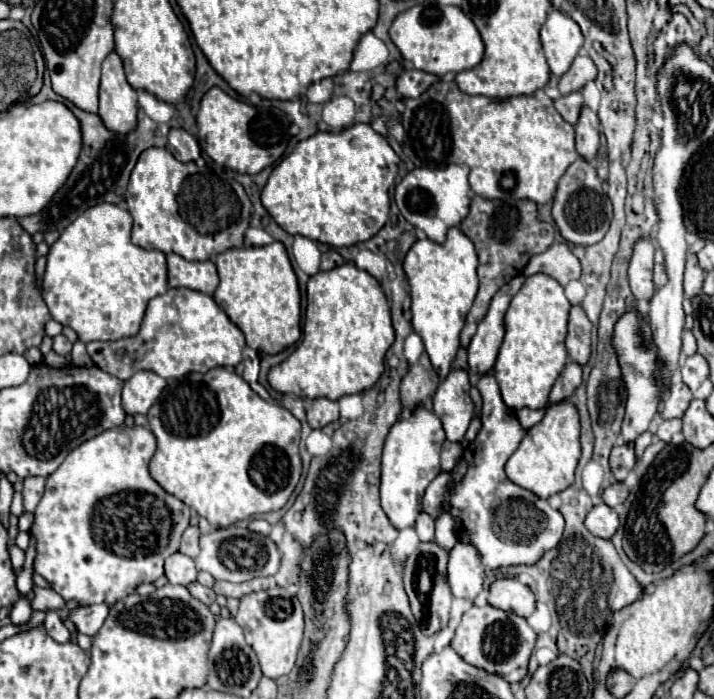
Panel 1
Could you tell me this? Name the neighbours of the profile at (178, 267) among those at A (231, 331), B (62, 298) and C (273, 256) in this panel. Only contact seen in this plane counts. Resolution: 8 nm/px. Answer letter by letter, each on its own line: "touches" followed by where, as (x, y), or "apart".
A: touches (191, 289)
B: touches (167, 271)
C: touches (217, 275)

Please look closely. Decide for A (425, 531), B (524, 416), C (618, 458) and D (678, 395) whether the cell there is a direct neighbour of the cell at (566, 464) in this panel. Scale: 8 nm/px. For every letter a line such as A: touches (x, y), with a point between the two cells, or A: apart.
A: apart
B: touches (537, 422)
C: apart
D: apart

